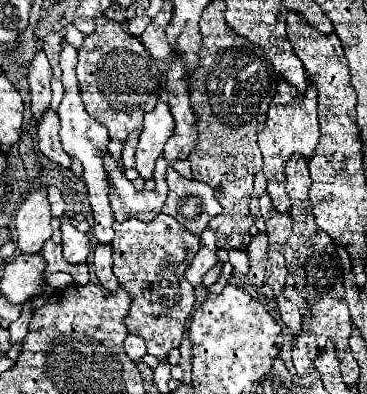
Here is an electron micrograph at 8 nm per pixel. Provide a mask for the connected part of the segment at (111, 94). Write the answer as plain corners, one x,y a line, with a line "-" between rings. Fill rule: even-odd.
99,16
95,18
95,32
85,36
79,48
77,80
83,96
83,104
99,124
109,130
109,136
125,144
131,132
143,128
143,116
159,100
159,88
163,84
163,74
147,54
145,46
131,36
121,24

